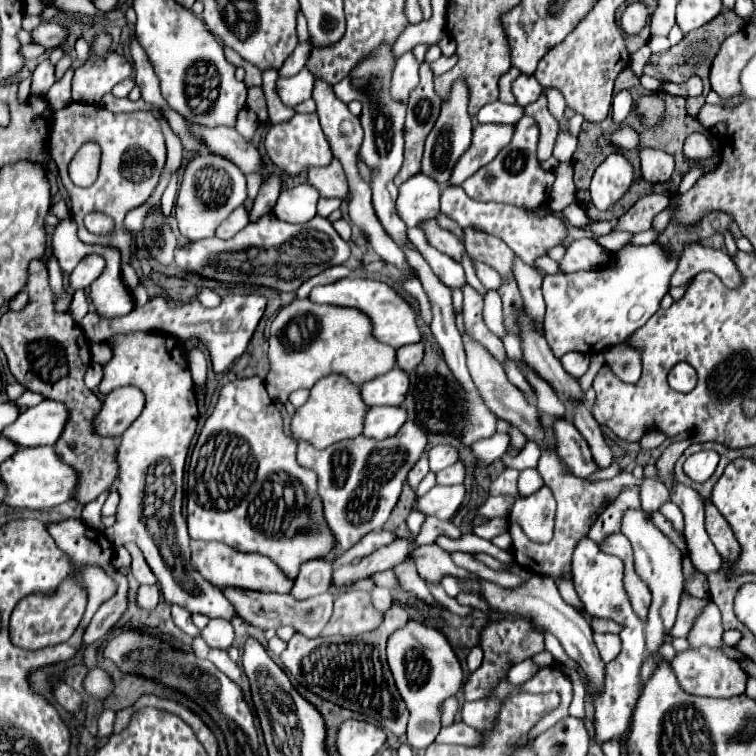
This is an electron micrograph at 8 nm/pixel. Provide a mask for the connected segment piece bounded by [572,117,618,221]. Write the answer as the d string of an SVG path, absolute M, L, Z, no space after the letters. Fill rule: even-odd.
M608 117L600 123L584 123L580 137L578 137L578 147L574 151L572 157L572 165L574 165L574 183L576 183L576 199L578 205L586 211L586 215L590 219L604 219L604 213L600 213L592 203L590 203L590 193L588 193L588 185L592 179L592 173L596 169L596 165L600 165L600 161L604 161L604 157L608 157L608 153L612 153L612 143L610 143L610 135L616 131L618 127L614 125L614 121Z

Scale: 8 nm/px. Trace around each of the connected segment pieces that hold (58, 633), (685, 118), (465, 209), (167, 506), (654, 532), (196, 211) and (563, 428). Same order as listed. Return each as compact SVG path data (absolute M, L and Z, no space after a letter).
M66 579L54 595L28 595L16 605L10 619L10 639L22 649L42 649L48 645L58 645L70 639L76 631L86 609L86 591L70 579Z
M662 93L662 99L664 99L664 105L666 105L666 111L664 111L662 121L660 121L656 127L652 127L652 129L644 127L644 125L640 123L640 117L636 115L636 111L632 111L632 113L630 113L630 117L628 117L626 121L628 121L628 125L630 125L630 127L634 127L634 129L638 131L642 147L662 149L662 151L670 153L670 155L676 159L676 171L672 173L672 179L670 179L666 185L650 185L650 183L646 185L646 183L642 181L642 177L640 177L640 175L638 175L638 177L634 177L634 183L632 183L630 193L636 193L636 195L648 195L648 193L674 193L674 191L678 191L678 185L680 185L682 177L684 177L684 175L686 175L686 171L694 165L694 161L688 161L688 159L684 157L684 153L682 153L684 139L686 139L690 133L694 133L694 131L706 133L706 129L698 123L698 119L686 113L686 101L684 101L684 99L676 99L676 97L670 97L670 95L666 95L666 93Z
M446 187L442 191L442 209L440 213L448 215L452 221L456 221L462 227L474 225L478 229L482 229L488 235L496 235L500 237L524 263L532 265L536 257L546 255L548 247L560 245L566 237L566 227L562 219L556 219L554 213L546 215L546 217L538 217L530 211L524 211L516 205L504 205L504 203L480 203L470 199L462 187Z
M162 331L118 333L118 337L112 337L106 343L112 349L112 359L104 365L104 379L98 385L98 391L108 393L122 385L134 385L146 395L146 407L140 413L138 423L120 437L116 449L116 489L120 493L120 505L116 523L108 527L104 535L116 547L130 541L140 547L168 603L176 603L190 613L230 621L236 615L230 601L192 567L190 535L182 515L182 477L198 419L186 347L180 345L180 339Z
M628 509L622 517L622 533L630 539L632 549L634 549L634 569L640 575L640 579L650 587L652 591L652 605L648 613L648 625L646 625L646 647L648 653L654 653L660 649L664 637L672 629L676 621L676 611L678 611L678 601L684 585L684 575L682 575L682 553L652 525L652 519L644 509Z
M196 155L182 177L178 197L176 197L176 219L178 229L190 241L214 237L216 227L242 203L246 201L246 177L220 155Z
M556 419L552 427L558 443L558 457L568 465L568 469L580 479L594 473L598 467L594 465L590 447L580 431L568 419Z

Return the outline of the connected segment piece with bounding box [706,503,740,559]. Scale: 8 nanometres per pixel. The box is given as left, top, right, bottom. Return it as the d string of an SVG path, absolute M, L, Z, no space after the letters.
M708 503L708 507L706 507L706 529L708 529L708 535L710 535L712 543L716 545L716 549L726 559L736 559L736 555L740 553L740 545L728 525L728 521L722 517L712 503Z

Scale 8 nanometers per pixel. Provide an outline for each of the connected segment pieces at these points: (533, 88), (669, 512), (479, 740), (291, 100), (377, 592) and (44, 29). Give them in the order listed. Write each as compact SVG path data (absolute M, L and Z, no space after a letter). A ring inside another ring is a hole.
M522 73L516 81L512 81L512 93L514 93L518 105L526 107L526 105L530 105L532 101L536 101L540 97L542 87L538 85L534 75L524 75Z
M668 501L668 503L664 503L662 507L660 507L660 511L664 513L664 517L676 527L676 531L680 531L680 535L684 537L684 519L682 519L682 513L678 511L678 507L672 503L672 501Z
M454 721L450 727L442 727L436 741L466 745L466 747L480 747L480 745L484 745L484 735L480 731L468 727L464 721Z
M304 67L296 75L292 75L292 77L278 77L276 93L278 93L278 97L282 99L284 105L296 107L304 99L312 97L312 85L314 85L314 77Z
M374 587L374 591L370 593L372 595L372 603L376 609L380 611L388 611L392 605L394 605L394 599L392 599L392 593L384 587Z
M42 21L32 33L30 33L32 41L36 45L42 45L46 49L54 49L58 45L62 45L66 41L66 29L60 27L58 23L52 21Z

